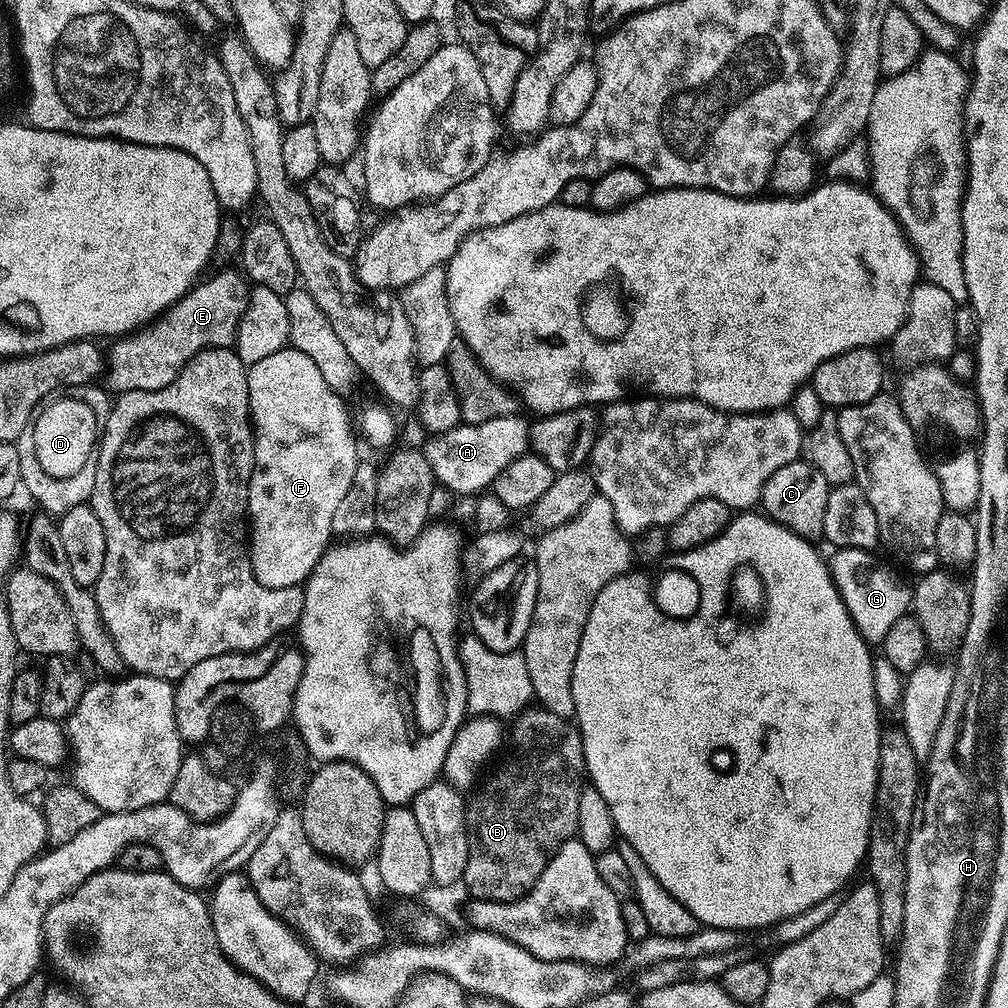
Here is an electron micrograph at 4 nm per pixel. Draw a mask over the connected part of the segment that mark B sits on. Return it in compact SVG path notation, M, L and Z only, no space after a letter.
M529 706L515 717L513 728L510 728L510 744L512 740L512 761L505 768L496 772L496 777L477 794L473 800L469 799L466 804L466 815L468 818L468 861L464 871L463 887L468 887L468 896L473 900L493 900L494 902L510 902L520 900L534 885L546 870L548 860L562 847L567 840L573 839L579 830L578 826L578 798L581 790L586 787L586 769L584 767L584 747L580 730L572 720L564 720L558 714L550 714L545 708Z

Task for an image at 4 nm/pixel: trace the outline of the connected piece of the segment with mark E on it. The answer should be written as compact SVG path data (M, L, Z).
M239 271L220 272L217 276L201 279L181 300L174 303L160 313L151 324L117 339L112 349L106 352L106 388L109 393L119 394L133 392L134 390L162 390L162 386L170 386L174 378L187 364L192 361L199 352L207 348L232 348L236 342L236 331L240 325L240 319L244 317L244 311L248 305L250 284Z

